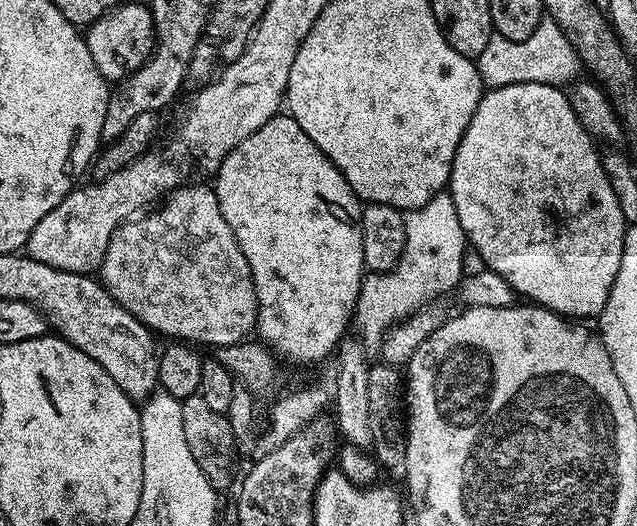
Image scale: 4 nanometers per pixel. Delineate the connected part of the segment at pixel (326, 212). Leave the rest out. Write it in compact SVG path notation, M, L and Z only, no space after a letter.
M279 114L268 122L264 122L264 126L260 126L260 130L256 130L256 134L248 134L248 138L244 138L244 142L240 142L240 146L232 149L218 165L214 178L212 187L220 202L220 214L224 214L224 222L228 222L236 242L240 246L244 258L248 258L248 266L252 270L252 282L258 303L256 332L306 332L306 344L314 344L314 340L318 340L318 344L330 344L337 349L345 335L344 328L346 324L348 326L354 315L354 307L362 289L366 268L361 226L364 204L348 186L344 174L340 174L340 170L336 170L336 166L326 157L324 150L320 150L320 146L316 146L316 142L312 142L312 138L308 138L308 134L304 134L304 130L300 130L300 122L296 122L288 114Z

